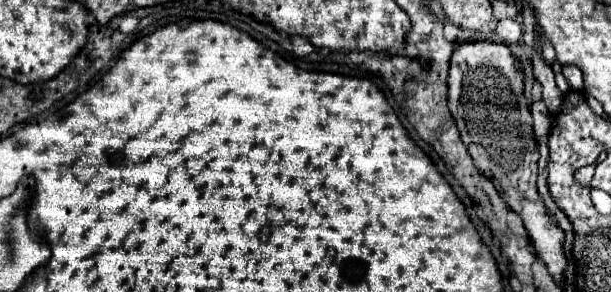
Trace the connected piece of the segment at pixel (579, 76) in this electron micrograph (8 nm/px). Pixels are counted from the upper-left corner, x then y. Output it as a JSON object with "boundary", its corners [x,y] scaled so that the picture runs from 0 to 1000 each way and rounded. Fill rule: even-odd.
{"boundary":[[[921,223],[921,257],[925,257],[928,284],[938,305],[944,305],[944,312],[954,305],[954,250],[951,250],[948,229],[941,229],[941,223]]]}

